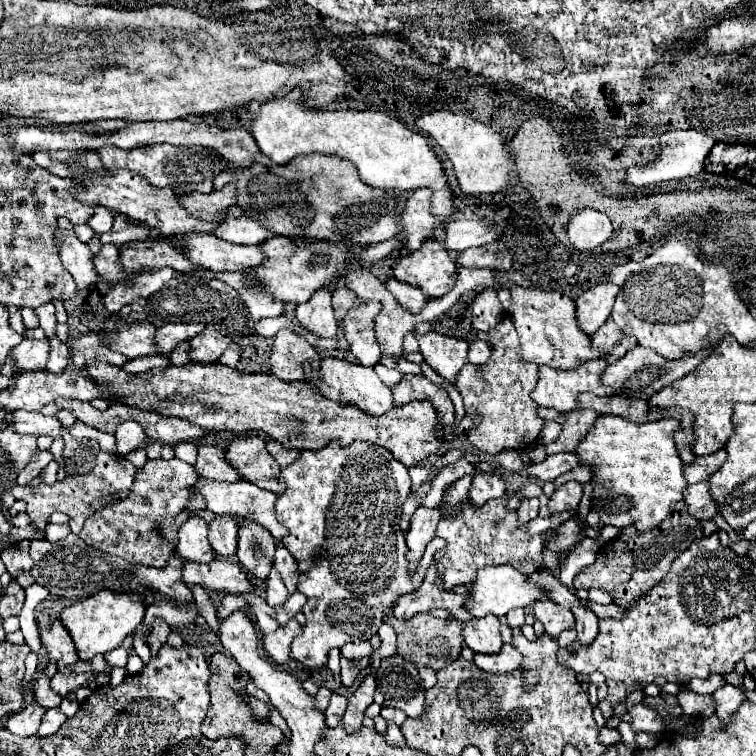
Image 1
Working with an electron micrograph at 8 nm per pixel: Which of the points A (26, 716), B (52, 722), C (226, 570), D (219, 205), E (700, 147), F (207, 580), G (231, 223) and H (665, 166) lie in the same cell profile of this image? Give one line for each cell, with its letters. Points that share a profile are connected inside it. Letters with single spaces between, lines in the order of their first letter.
A
B
C F
D
E H
G

